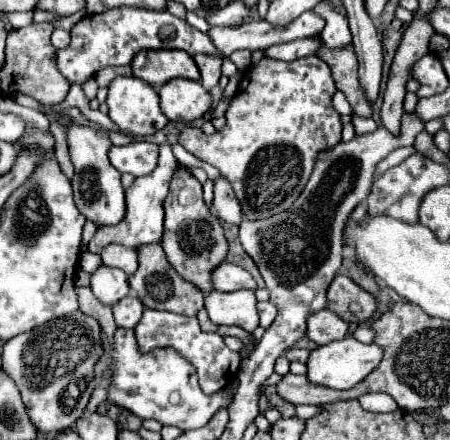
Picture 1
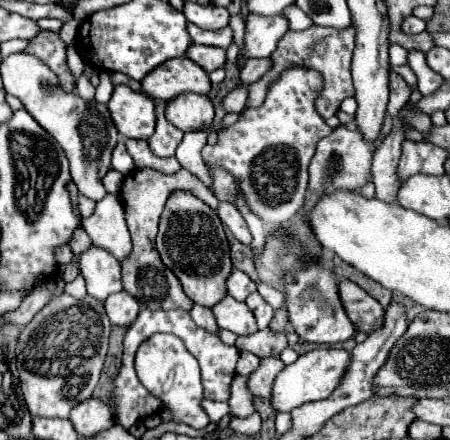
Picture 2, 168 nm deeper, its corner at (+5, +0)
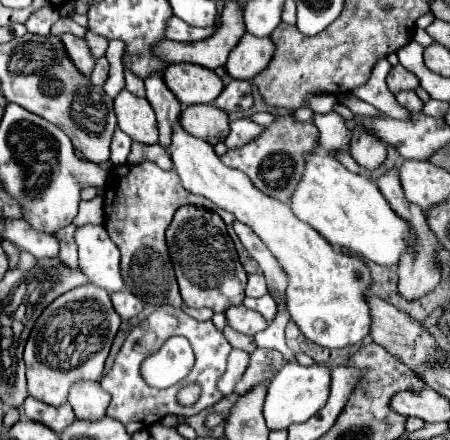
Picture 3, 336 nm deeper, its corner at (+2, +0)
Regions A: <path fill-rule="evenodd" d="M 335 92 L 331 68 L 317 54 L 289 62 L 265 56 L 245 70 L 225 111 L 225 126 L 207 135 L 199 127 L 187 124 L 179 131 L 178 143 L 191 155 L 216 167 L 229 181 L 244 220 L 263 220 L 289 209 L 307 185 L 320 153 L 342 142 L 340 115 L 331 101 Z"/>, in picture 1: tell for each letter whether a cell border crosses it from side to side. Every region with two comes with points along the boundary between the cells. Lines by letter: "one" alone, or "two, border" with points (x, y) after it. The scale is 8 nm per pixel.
A: one

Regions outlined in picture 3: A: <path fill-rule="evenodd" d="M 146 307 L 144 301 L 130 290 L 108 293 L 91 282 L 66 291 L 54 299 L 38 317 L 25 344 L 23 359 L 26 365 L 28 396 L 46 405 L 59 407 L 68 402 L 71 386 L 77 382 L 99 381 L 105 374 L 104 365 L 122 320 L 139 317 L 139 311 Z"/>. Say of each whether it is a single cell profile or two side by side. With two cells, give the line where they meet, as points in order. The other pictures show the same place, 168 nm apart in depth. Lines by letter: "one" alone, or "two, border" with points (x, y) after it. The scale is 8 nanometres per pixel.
A: two, border (110, 293), (109, 297), (112, 306), (121, 320)

